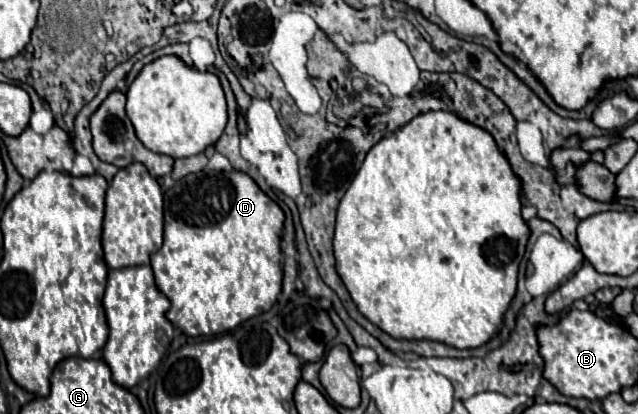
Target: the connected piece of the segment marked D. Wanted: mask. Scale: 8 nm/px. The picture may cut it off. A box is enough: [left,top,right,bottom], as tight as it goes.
[152,171,284,335]

